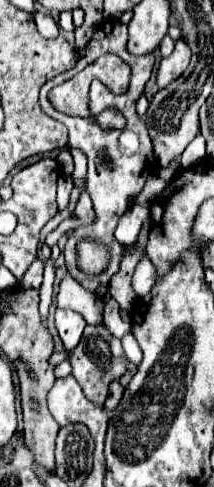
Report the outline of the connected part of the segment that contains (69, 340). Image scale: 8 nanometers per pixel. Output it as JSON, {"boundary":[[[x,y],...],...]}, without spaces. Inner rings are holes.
{"boundary":[[[57,308],[57,312],[55,312],[55,326],[57,326],[57,332],[59,332],[63,344],[65,344],[65,350],[71,352],[79,344],[83,328],[87,324],[85,324],[85,320],[77,312]]]}

